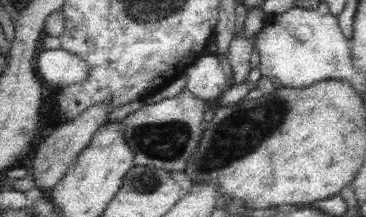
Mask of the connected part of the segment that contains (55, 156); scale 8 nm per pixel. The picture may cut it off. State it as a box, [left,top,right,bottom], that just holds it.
[30,104,114,190]

